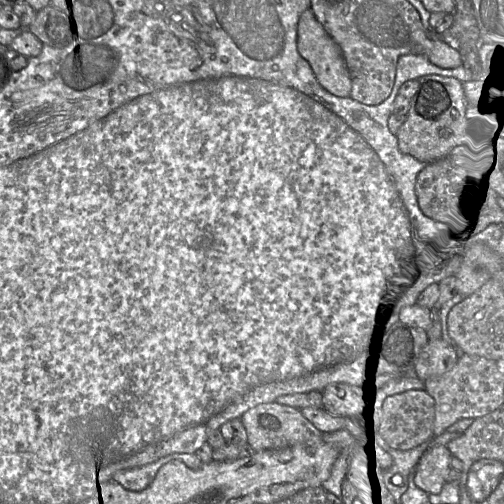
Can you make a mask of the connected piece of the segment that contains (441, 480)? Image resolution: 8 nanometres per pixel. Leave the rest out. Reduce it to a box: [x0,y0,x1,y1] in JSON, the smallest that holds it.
[416,446,452,495]

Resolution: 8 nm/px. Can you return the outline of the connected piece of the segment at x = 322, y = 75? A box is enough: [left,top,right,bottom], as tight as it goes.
[297,8,351,97]

